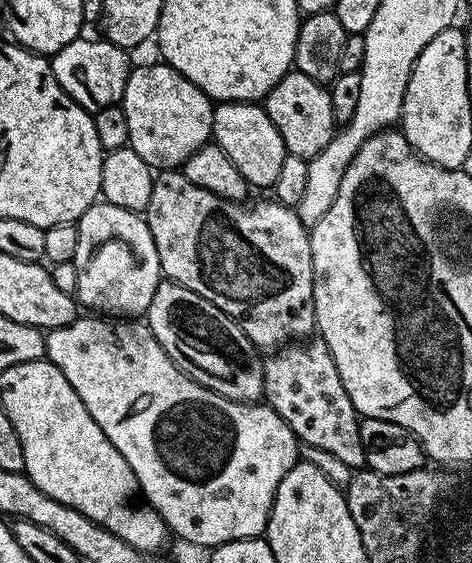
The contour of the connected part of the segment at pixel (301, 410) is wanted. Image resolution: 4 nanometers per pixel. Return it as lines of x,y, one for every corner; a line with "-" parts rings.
318,337
288,345
278,353
268,354
263,359
263,394
266,406
272,407
282,419
293,429
300,444
308,443
317,449
325,449
325,453
333,453
345,465
353,469
362,468
365,464
365,451
361,445
359,424
361,416
355,412
353,401
349,401
349,393
345,393
345,385
341,385
341,377
337,373
337,365
325,345

